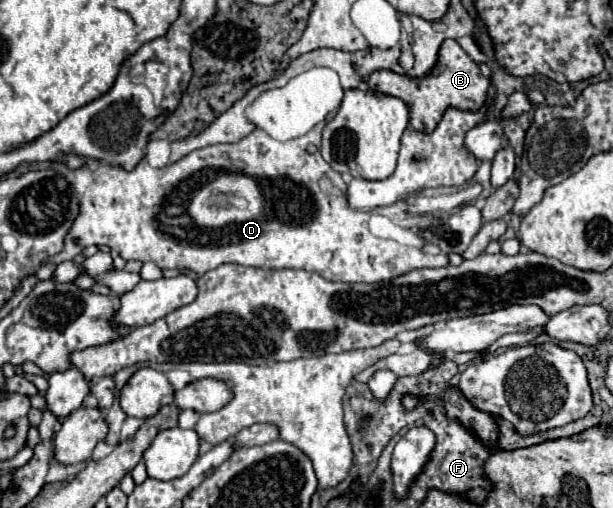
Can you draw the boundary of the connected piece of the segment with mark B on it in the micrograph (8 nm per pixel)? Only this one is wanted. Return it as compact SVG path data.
M447 39L441 45L437 67L429 75L421 79L411 79L391 71L375 71L367 79L367 85L377 93L385 93L405 101L405 105L409 107L411 127L423 133L433 133L449 107L461 111L479 111L487 105L489 97L489 79L481 73L481 67L453 39Z

